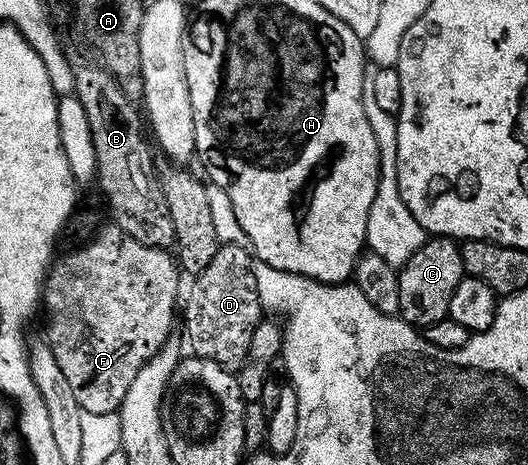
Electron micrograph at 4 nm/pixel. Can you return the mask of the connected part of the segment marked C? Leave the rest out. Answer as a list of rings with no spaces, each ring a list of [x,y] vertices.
[[[432,236],[399,269],[399,317],[417,330],[429,328],[434,322],[448,319],[450,294],[465,276],[460,244],[447,236]]]

